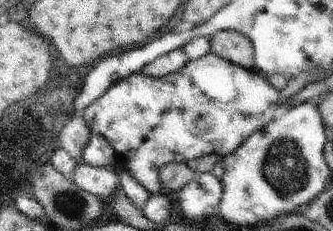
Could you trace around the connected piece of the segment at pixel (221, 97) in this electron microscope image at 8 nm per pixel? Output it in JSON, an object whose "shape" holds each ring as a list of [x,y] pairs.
{"shape":[[[208,52],[166,78],[150,78],[138,72],[124,80],[118,80],[96,102],[84,108],[80,112],[80,118],[84,120],[92,136],[102,136],[102,140],[112,146],[116,164],[122,164],[142,184],[142,188],[150,192],[150,196],[156,196],[158,192],[162,192],[158,180],[158,172],[162,166],[186,164],[210,154],[216,154],[220,158],[232,154],[248,136],[262,130],[274,120],[274,116],[278,114],[278,96],[280,92],[270,86],[264,74],[256,72],[254,68],[246,70]]]}

